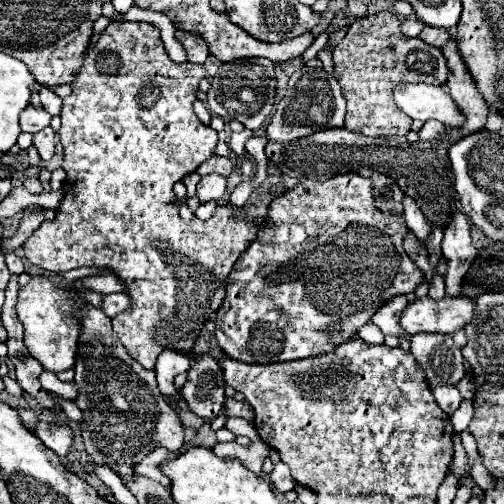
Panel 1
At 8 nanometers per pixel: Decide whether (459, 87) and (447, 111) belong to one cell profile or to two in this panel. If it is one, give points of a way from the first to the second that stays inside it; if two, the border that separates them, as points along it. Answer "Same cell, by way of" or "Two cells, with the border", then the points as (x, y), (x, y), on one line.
Two cells, with the border (445, 86), (448, 88), (452, 99), (460, 108), (460, 111), (466, 116), (465, 125), (462, 125), (462, 127), (447, 128)

